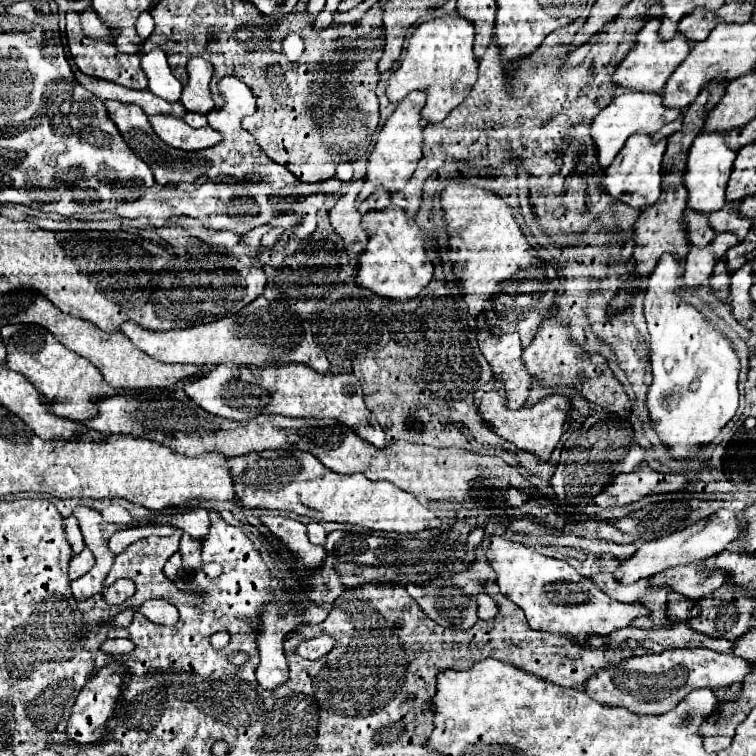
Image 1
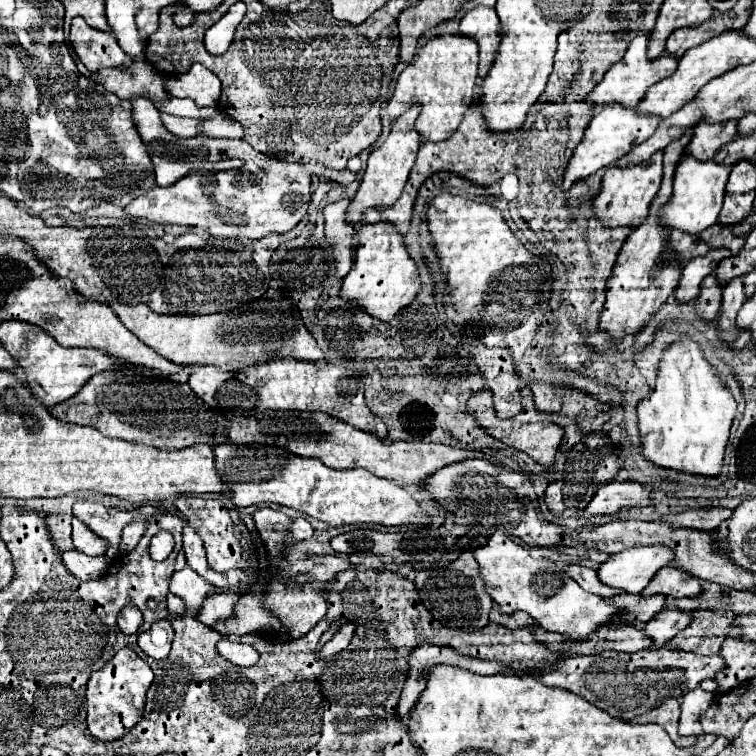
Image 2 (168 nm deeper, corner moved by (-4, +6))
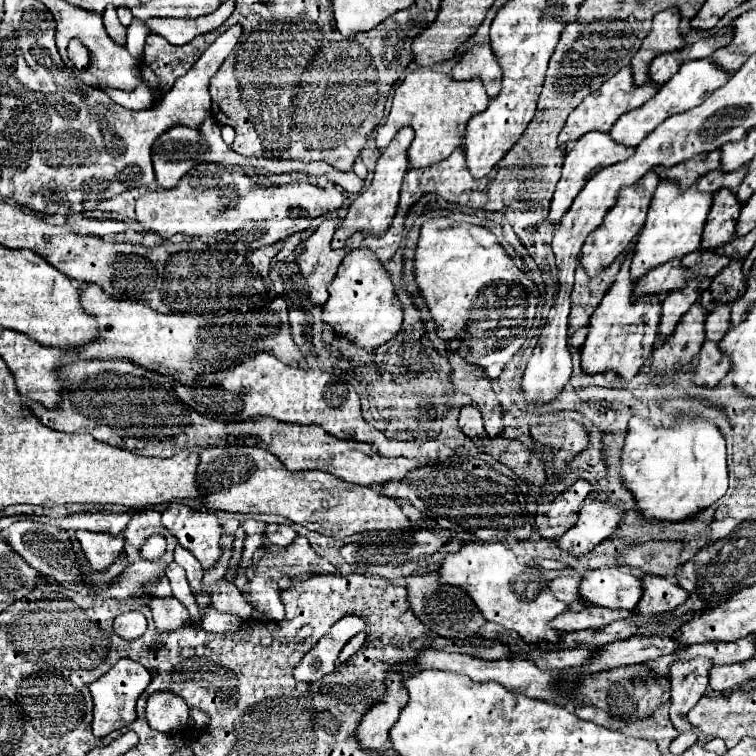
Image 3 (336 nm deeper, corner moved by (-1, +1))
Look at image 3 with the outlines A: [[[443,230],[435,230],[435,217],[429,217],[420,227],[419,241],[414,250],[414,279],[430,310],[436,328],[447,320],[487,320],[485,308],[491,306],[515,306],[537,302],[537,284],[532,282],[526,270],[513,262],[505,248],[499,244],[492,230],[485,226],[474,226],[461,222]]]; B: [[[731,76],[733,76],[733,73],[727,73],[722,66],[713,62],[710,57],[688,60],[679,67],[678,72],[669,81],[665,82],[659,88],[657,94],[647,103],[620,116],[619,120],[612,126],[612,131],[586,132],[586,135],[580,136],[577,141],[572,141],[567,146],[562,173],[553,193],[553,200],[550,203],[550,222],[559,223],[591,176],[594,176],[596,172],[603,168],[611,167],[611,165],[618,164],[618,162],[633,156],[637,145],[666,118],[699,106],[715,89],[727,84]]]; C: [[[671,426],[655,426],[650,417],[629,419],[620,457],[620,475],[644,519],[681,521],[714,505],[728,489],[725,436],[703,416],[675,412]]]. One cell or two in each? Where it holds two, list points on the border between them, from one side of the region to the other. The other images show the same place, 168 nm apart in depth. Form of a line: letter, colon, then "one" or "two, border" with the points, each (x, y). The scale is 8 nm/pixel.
A: one
B: two, border (610, 132), (611, 138), (615, 142), (635, 147)
C: one

